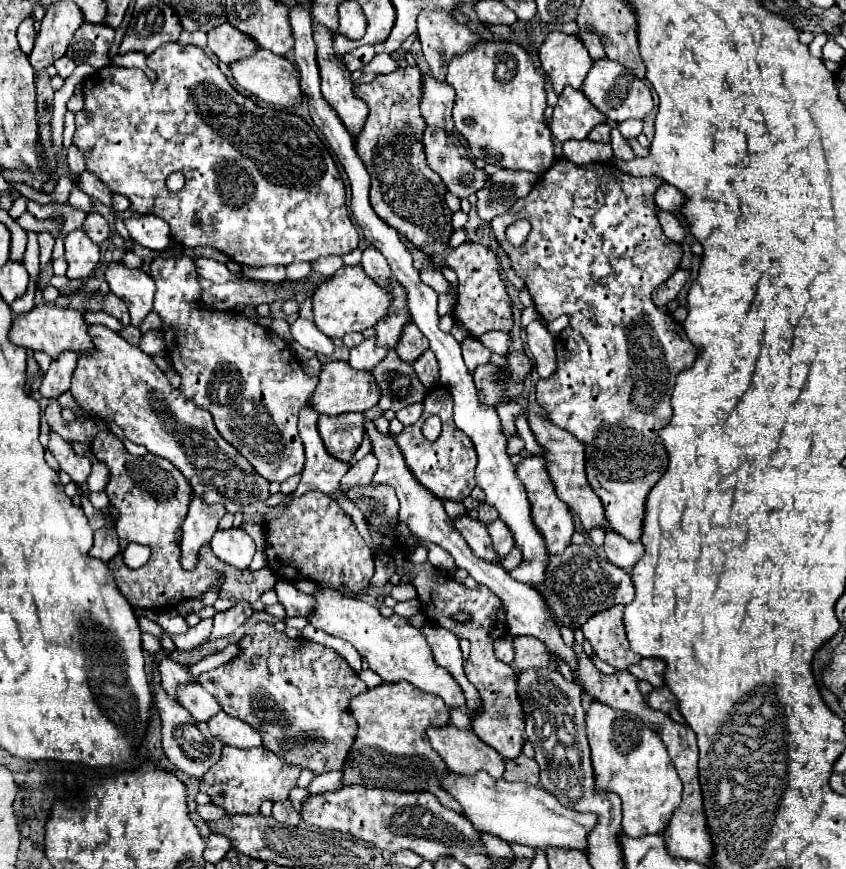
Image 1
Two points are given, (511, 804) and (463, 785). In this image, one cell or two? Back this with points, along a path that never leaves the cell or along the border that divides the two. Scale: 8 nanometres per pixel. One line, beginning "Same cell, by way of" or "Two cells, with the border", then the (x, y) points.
Same cell, by way of (502, 809)

